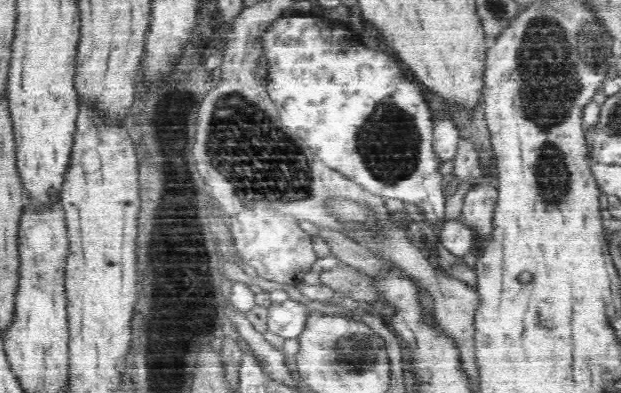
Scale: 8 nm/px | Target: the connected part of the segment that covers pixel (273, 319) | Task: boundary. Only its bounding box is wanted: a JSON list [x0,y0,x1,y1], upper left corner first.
[266,300,307,338]

